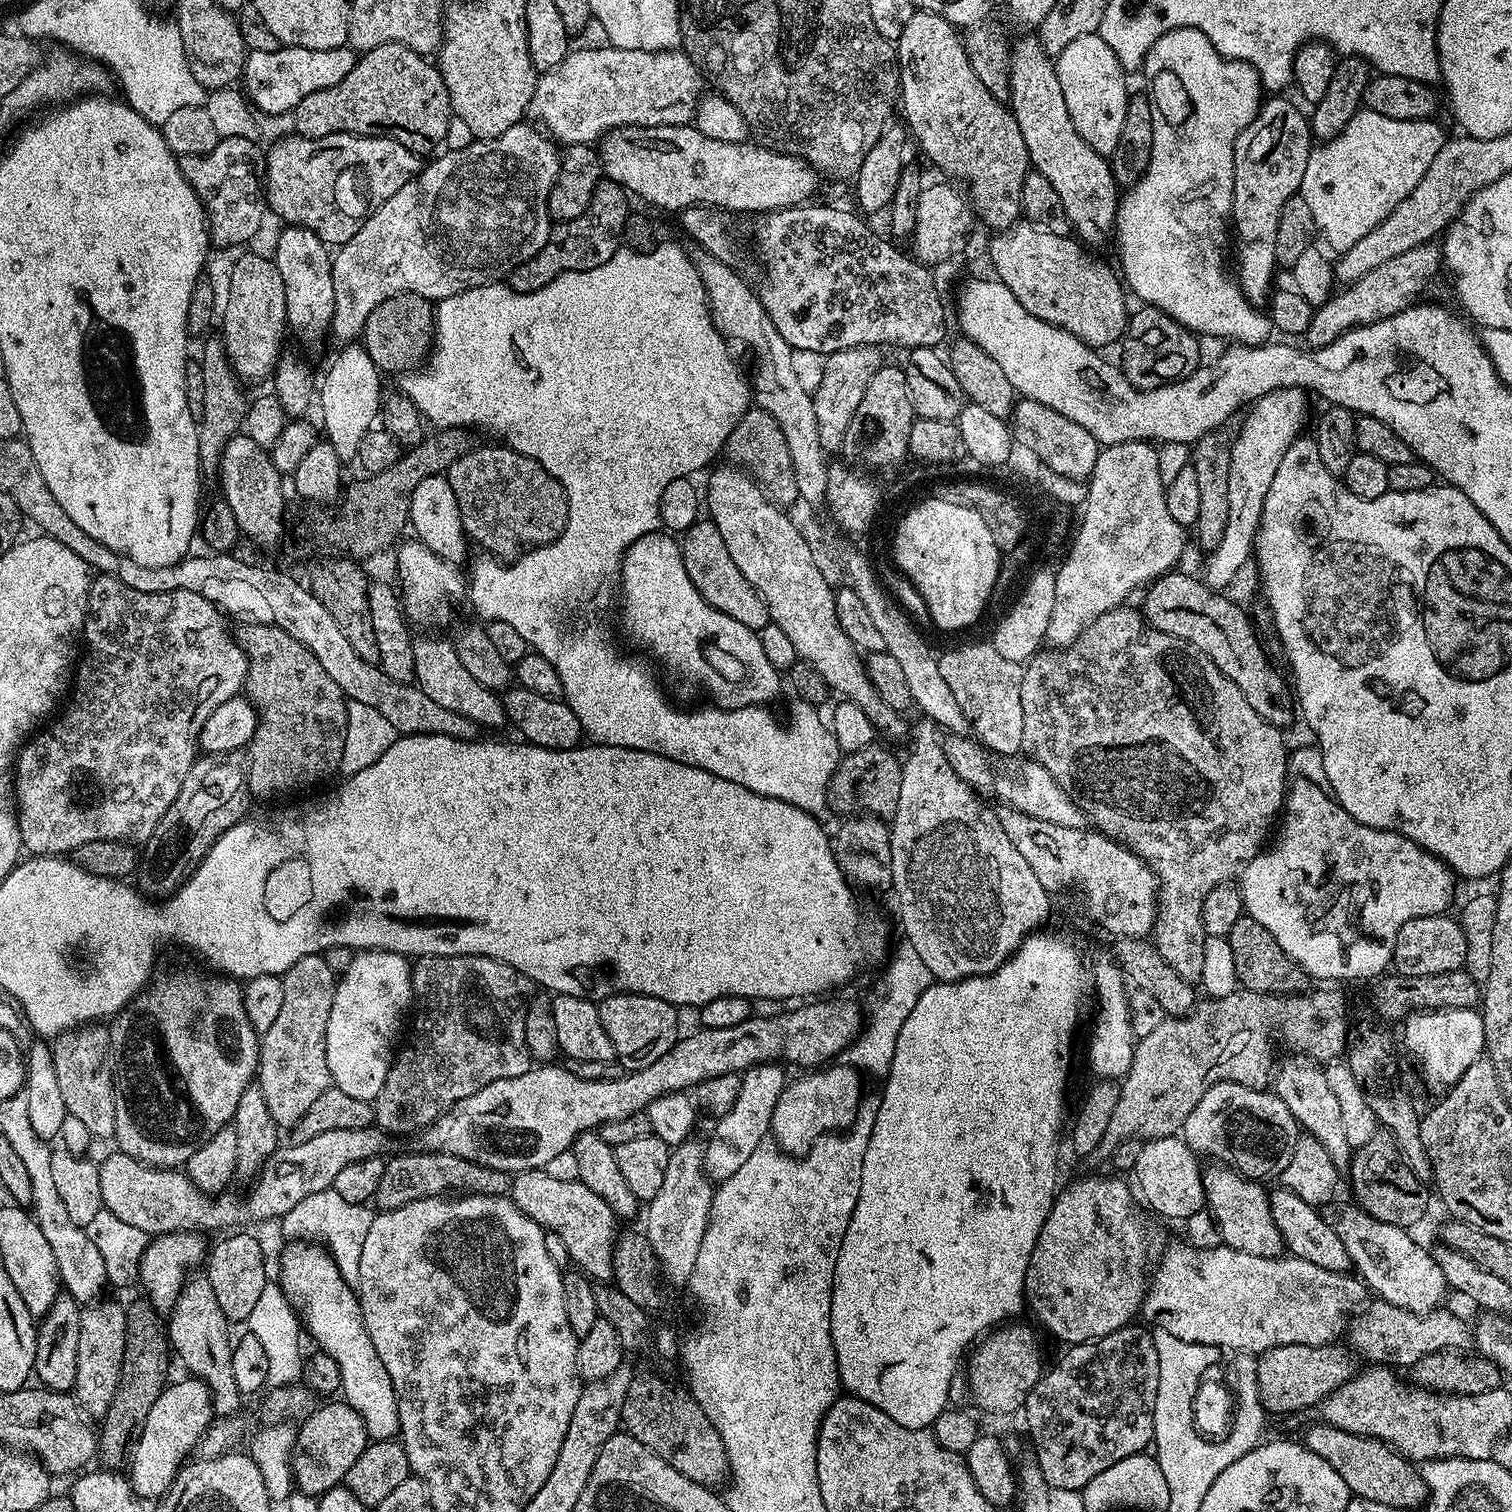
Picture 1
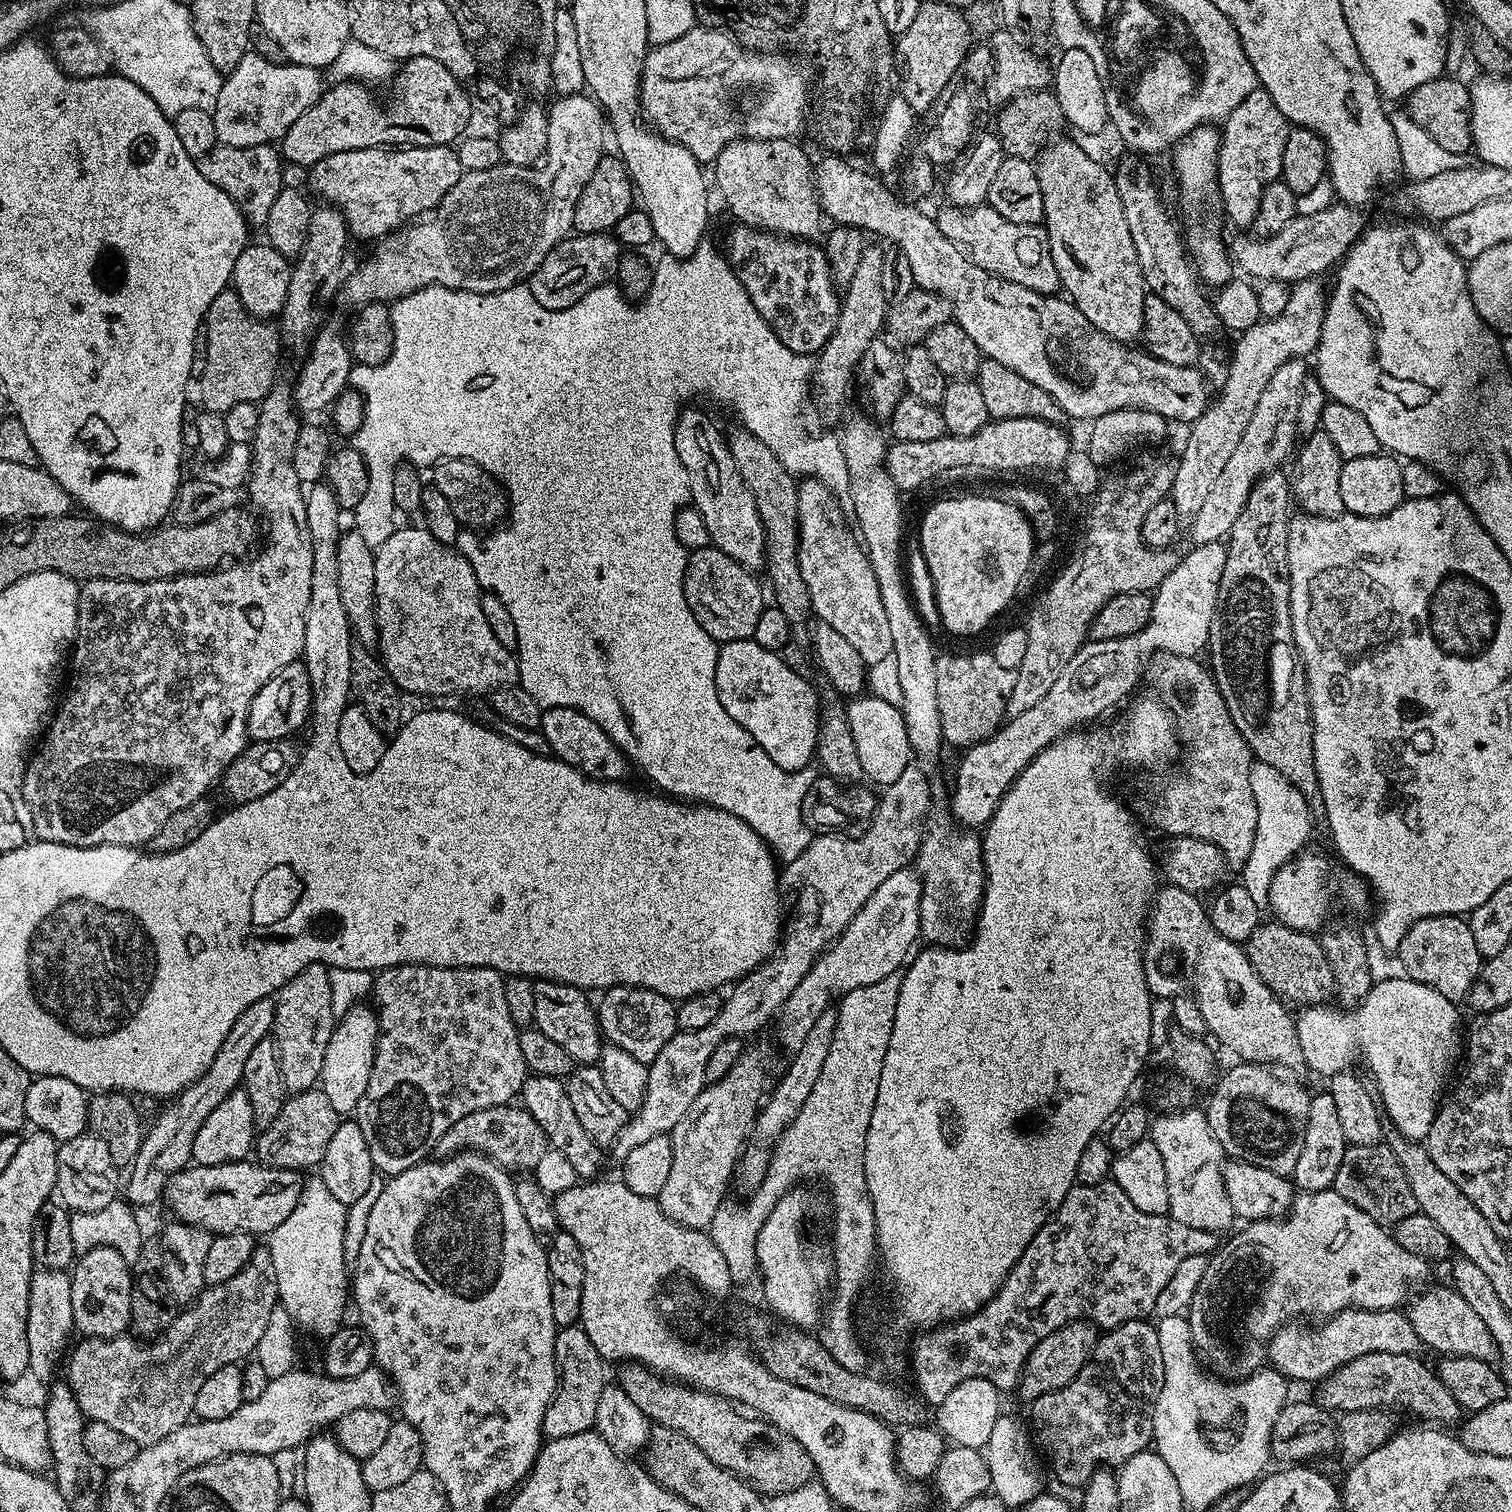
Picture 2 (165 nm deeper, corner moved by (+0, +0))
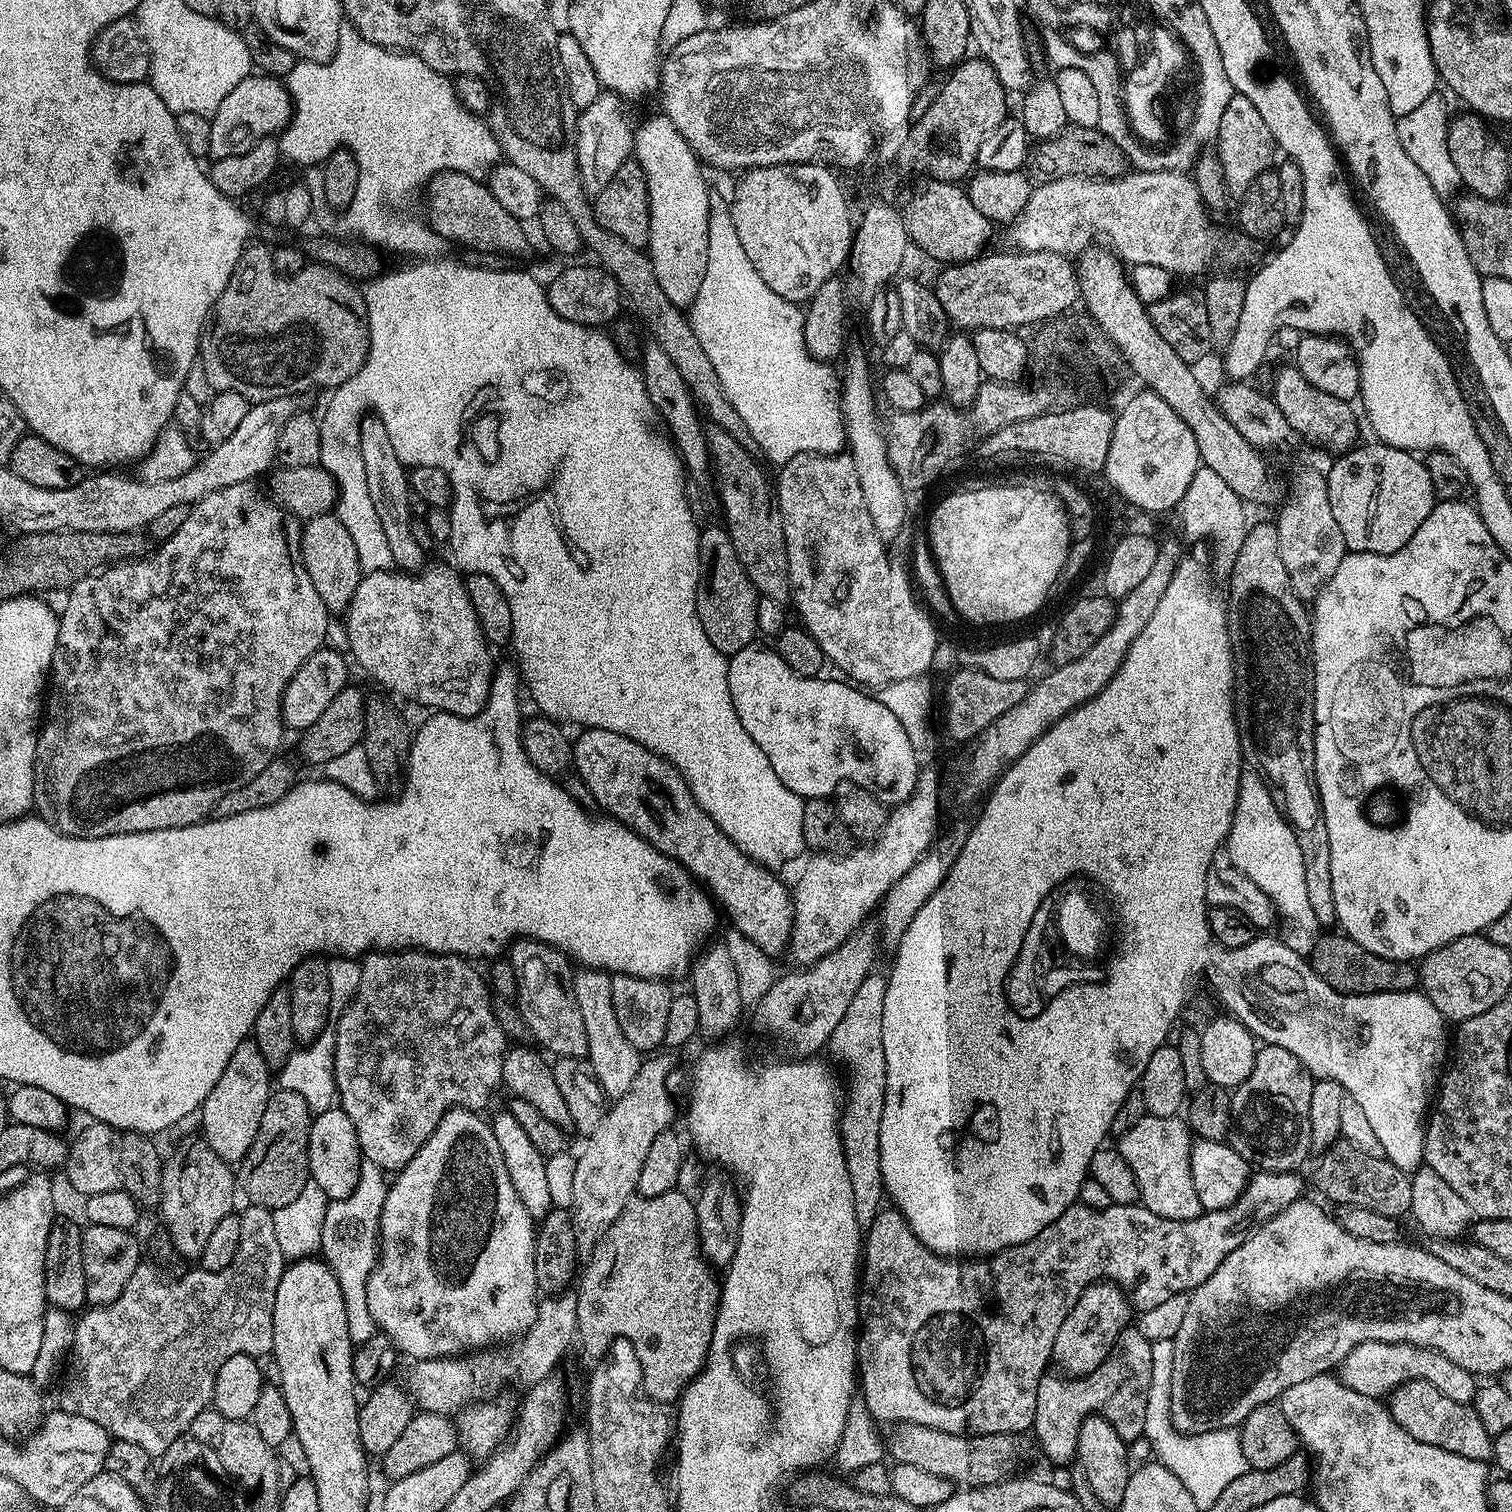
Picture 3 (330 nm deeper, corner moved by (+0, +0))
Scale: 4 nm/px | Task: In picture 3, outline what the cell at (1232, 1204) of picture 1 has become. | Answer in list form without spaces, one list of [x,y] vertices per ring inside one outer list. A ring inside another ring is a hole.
[[[1145,1114],[1126,1134],[1119,1137],[1120,1156],[1134,1170],[1140,1191],[1139,1203],[1154,1214],[1171,1220],[1198,1218],[1201,1206],[1194,1191],[1194,1178],[1190,1178],[1190,1150],[1194,1136],[1179,1115],[1154,1117]]]

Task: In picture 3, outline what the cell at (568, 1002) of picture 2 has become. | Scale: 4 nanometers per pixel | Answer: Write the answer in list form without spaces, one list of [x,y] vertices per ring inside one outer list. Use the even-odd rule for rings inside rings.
[[[521,938],[511,945],[510,959],[518,978],[514,1003],[531,1032],[531,1039],[556,1058],[587,1057],[586,1026],[582,1022],[582,1010],[578,1010],[578,998],[574,998],[574,968],[569,957],[548,944]]]

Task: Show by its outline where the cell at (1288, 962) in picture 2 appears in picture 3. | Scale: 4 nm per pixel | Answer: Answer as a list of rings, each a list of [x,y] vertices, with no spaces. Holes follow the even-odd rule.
[[[1321,935],[1316,945],[1310,950],[1312,969],[1334,990],[1338,990],[1346,996],[1357,996],[1375,992],[1410,992],[1417,987],[1418,968],[1415,963],[1370,954],[1349,936],[1335,935]]]

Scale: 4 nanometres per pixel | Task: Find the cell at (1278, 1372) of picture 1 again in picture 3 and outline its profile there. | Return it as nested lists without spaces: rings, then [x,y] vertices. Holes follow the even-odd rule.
[[[1411,1380],[1398,1386],[1387,1397],[1386,1407],[1394,1422],[1398,1422],[1398,1426],[1402,1426],[1402,1430],[1406,1430],[1410,1438],[1423,1444],[1438,1446],[1442,1450],[1450,1450],[1450,1454],[1462,1454],[1462,1458],[1485,1462],[1492,1460],[1494,1436],[1487,1432],[1473,1405],[1446,1398],[1446,1394],[1430,1386],[1430,1382]]]

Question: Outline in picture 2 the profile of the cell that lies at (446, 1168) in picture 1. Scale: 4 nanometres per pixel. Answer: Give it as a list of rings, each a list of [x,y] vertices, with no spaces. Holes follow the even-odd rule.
[[[510,1103],[474,1110],[474,1114],[458,1118],[458,1122],[454,1122],[454,1126],[450,1126],[450,1130],[438,1138],[434,1152],[440,1158],[456,1156],[459,1152],[480,1152],[509,1174],[528,1174],[536,1169],[549,1146],[542,1126],[534,1122],[532,1115],[523,1106]]]

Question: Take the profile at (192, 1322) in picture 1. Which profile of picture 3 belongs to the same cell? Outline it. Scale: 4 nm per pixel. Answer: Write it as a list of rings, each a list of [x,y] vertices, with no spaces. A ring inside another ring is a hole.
[[[203,1138],[184,1140],[173,1150],[172,1157],[164,1160],[158,1213],[160,1212],[161,1218],[164,1219],[163,1231],[167,1232],[174,1242],[177,1257],[184,1259],[185,1256],[192,1262],[199,1261],[202,1250],[210,1239],[211,1232],[218,1226],[218,1222],[222,1222],[222,1218],[233,1215],[232,1195],[237,1195],[237,1192],[238,1180],[234,1175],[233,1165],[218,1158],[218,1154],[214,1154],[214,1150],[210,1150],[210,1146]]]

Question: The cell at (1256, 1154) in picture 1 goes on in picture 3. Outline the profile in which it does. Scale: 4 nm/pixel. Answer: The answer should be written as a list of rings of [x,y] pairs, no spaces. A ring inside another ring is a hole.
[[[1264,1044],[1254,1058],[1253,1070],[1231,1093],[1232,1120],[1227,1143],[1253,1169],[1291,1172],[1310,1156],[1310,1090],[1314,1078],[1277,1044]]]

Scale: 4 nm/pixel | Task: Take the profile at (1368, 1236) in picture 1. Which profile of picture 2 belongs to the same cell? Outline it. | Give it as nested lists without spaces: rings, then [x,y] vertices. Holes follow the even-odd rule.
[[[1436,1286],[1426,1291],[1420,1298],[1411,1301],[1410,1310],[1407,1309],[1408,1321],[1414,1326],[1421,1345],[1434,1348],[1442,1356],[1474,1357],[1480,1360],[1493,1361],[1496,1347],[1485,1322],[1471,1309],[1456,1290],[1450,1286]]]

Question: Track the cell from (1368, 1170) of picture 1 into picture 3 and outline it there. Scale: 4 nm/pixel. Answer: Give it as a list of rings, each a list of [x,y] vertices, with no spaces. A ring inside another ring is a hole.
[[[1343,1138],[1319,1153],[1317,1160],[1320,1161],[1312,1172],[1312,1180],[1316,1183],[1317,1190],[1325,1196],[1325,1201],[1333,1200],[1333,1205],[1336,1206],[1349,1204],[1351,1207],[1364,1207],[1395,1218],[1407,1217],[1411,1213],[1411,1175],[1394,1166],[1394,1162],[1384,1158],[1370,1158],[1370,1154],[1362,1154],[1362,1150]]]

